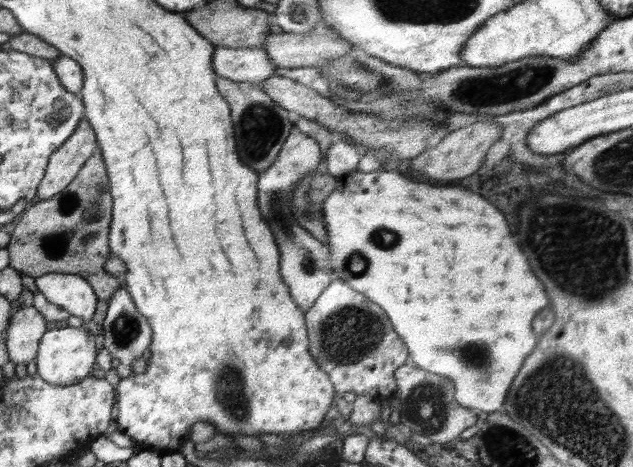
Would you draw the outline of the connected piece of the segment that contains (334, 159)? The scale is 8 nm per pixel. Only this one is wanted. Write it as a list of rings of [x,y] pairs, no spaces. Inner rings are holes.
[[[335,139],[329,147],[326,157],[327,172],[336,181],[341,181],[348,179],[353,172],[358,170],[357,164],[359,164],[361,154],[355,146],[345,140]]]

